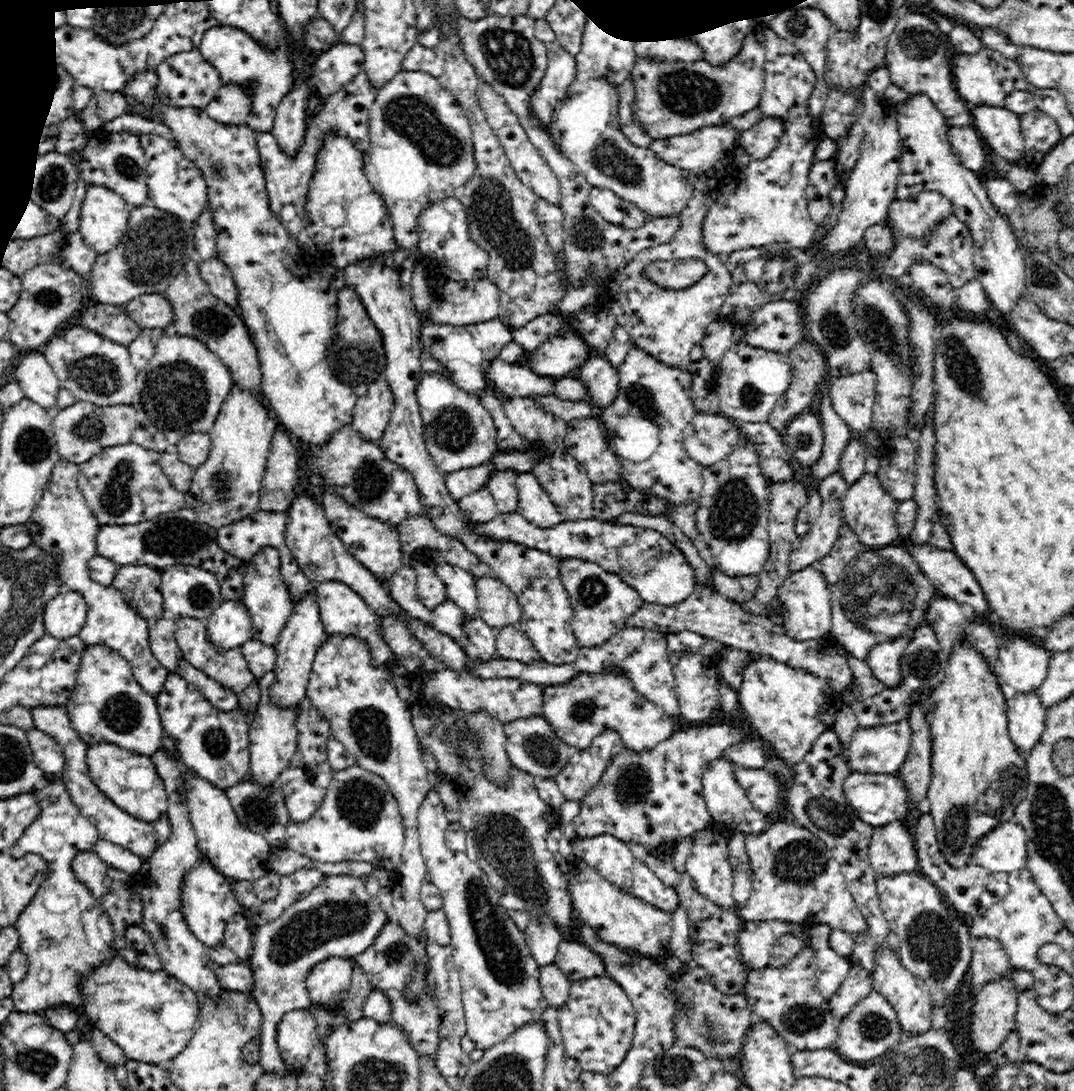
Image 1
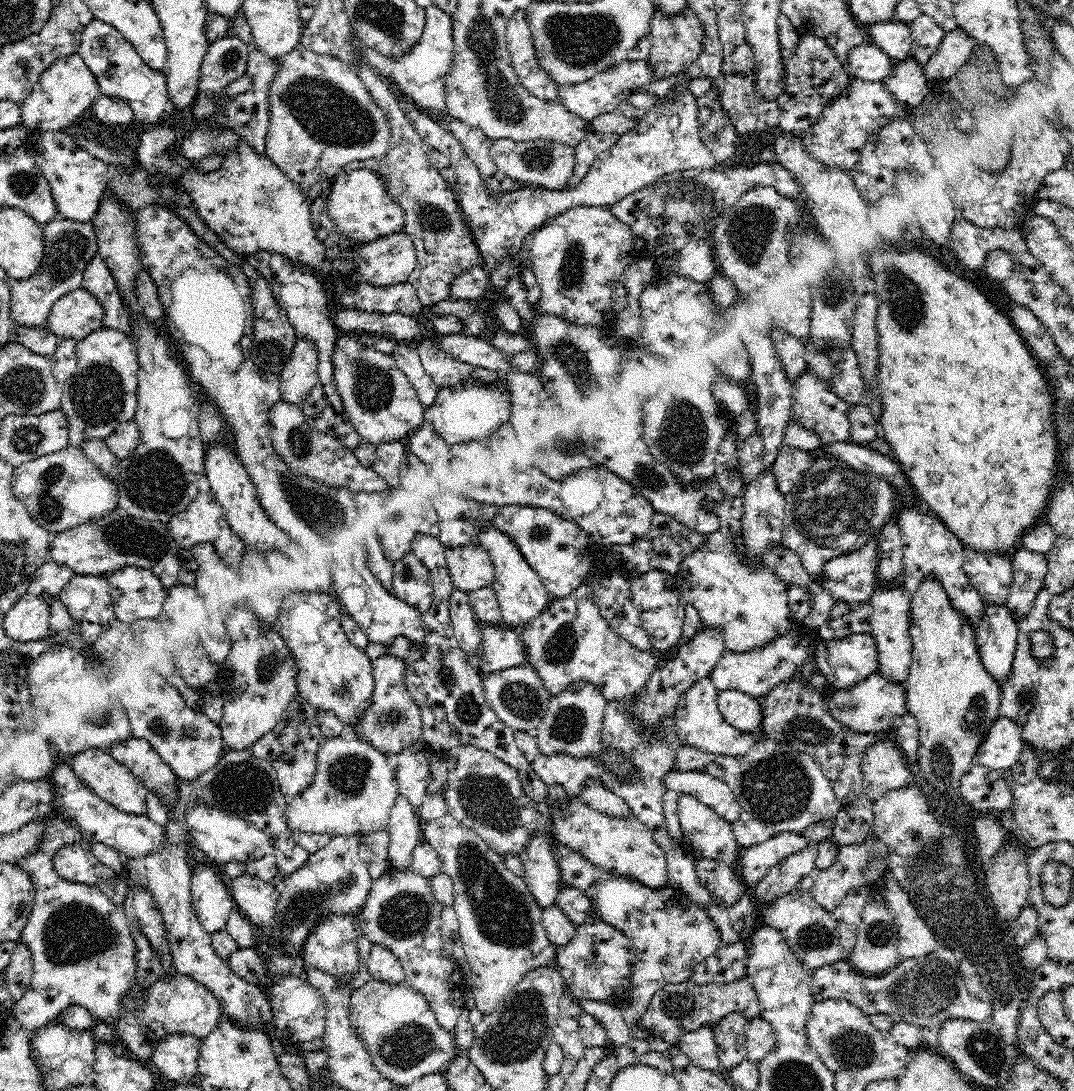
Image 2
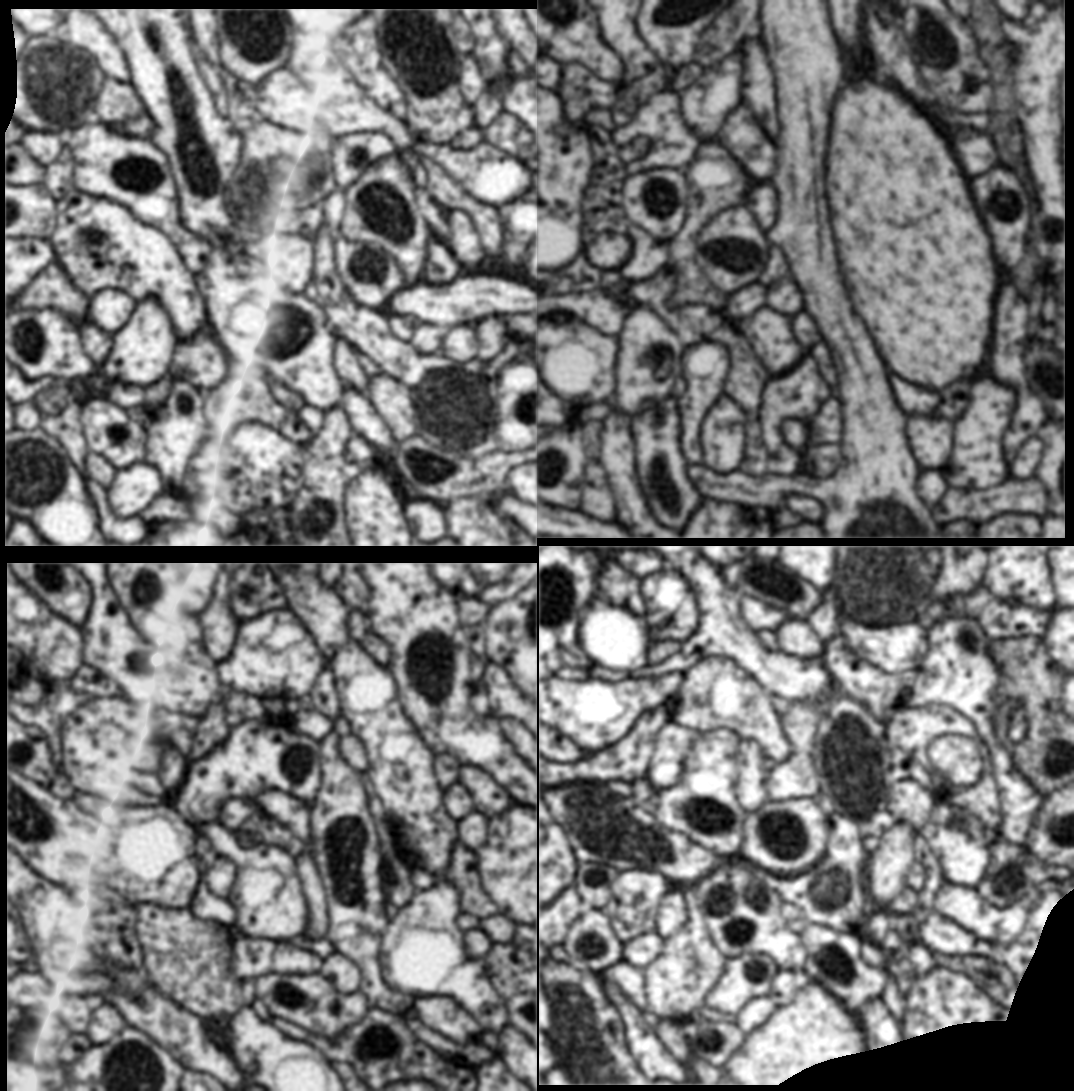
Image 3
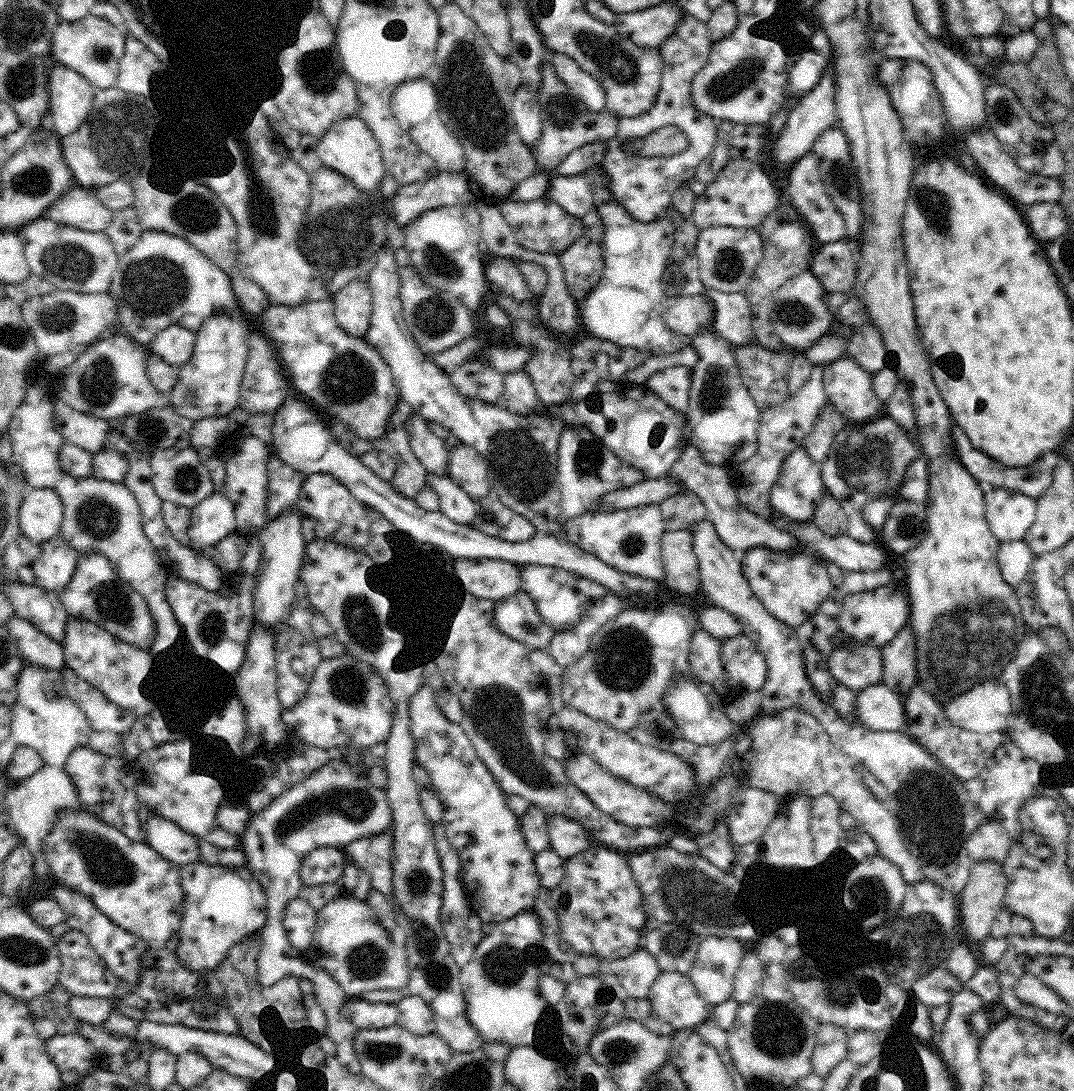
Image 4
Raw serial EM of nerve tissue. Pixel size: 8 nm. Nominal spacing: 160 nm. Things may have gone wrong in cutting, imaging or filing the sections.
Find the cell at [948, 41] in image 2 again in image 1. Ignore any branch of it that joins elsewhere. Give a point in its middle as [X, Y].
[1052, 171]

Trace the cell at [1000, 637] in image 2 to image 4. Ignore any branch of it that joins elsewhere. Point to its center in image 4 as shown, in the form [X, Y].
[1014, 558]

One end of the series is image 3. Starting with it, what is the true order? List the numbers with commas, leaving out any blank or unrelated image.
3, 4, 1, 2

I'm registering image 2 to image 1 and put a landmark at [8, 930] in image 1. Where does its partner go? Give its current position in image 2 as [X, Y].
[12, 940]

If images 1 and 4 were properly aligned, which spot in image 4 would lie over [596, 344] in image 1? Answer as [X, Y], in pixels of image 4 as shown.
[570, 219]

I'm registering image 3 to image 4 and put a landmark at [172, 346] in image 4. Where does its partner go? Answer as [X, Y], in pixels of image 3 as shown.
[102, 300]

